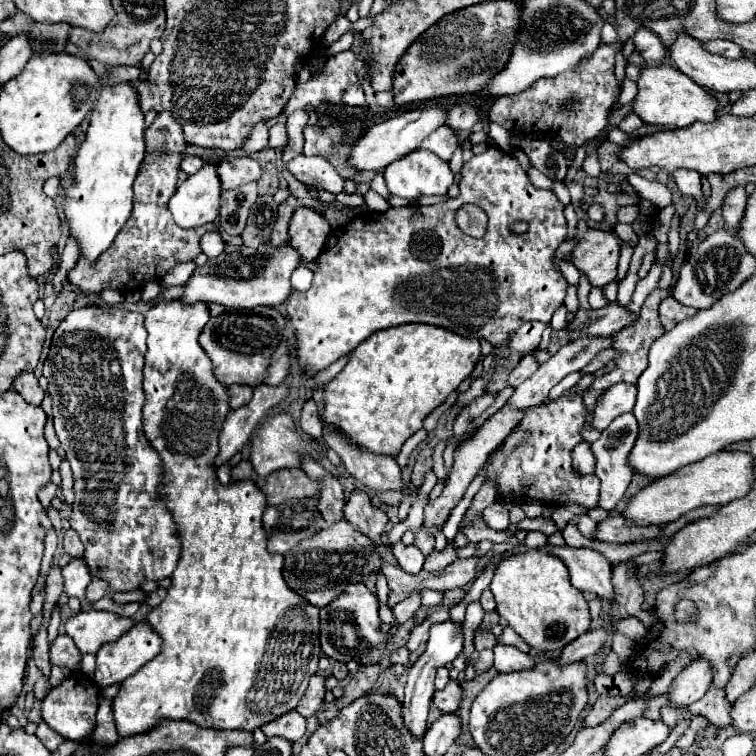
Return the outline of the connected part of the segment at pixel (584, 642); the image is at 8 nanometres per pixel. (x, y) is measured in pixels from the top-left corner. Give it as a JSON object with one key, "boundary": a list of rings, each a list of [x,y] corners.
{"boundary":[[[608,629],[586,631],[584,635],[574,639],[572,643],[568,643],[568,647],[564,647],[560,651],[560,655],[556,657],[558,665],[568,665],[568,663],[574,663],[574,661],[582,661],[582,659],[598,653],[598,649],[604,647],[606,635],[608,635]]]}

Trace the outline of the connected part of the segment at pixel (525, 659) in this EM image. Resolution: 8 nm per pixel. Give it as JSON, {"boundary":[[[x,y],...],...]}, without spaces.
{"boundary":[[[496,645],[494,647],[494,669],[498,673],[510,673],[510,671],[520,671],[520,669],[532,669],[536,661],[522,653],[520,649],[512,645]]]}

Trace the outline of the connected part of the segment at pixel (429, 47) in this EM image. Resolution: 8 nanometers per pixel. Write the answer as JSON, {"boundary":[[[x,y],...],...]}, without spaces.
{"boundary":[[[488,1],[444,15],[398,59],[392,83],[394,105],[480,91],[506,65],[518,27],[520,5],[516,1]]]}

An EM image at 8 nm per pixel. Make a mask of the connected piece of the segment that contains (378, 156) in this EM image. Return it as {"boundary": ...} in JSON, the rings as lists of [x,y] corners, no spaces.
{"boundary":[[[442,105],[436,107],[426,107],[426,109],[416,109],[416,111],[406,111],[398,117],[380,121],[372,127],[366,129],[366,133],[360,137],[360,141],[352,147],[348,165],[354,167],[356,171],[382,171],[388,167],[388,163],[402,159],[404,155],[412,153],[418,149],[418,145],[440,125],[444,125],[446,119],[446,109]]]}

